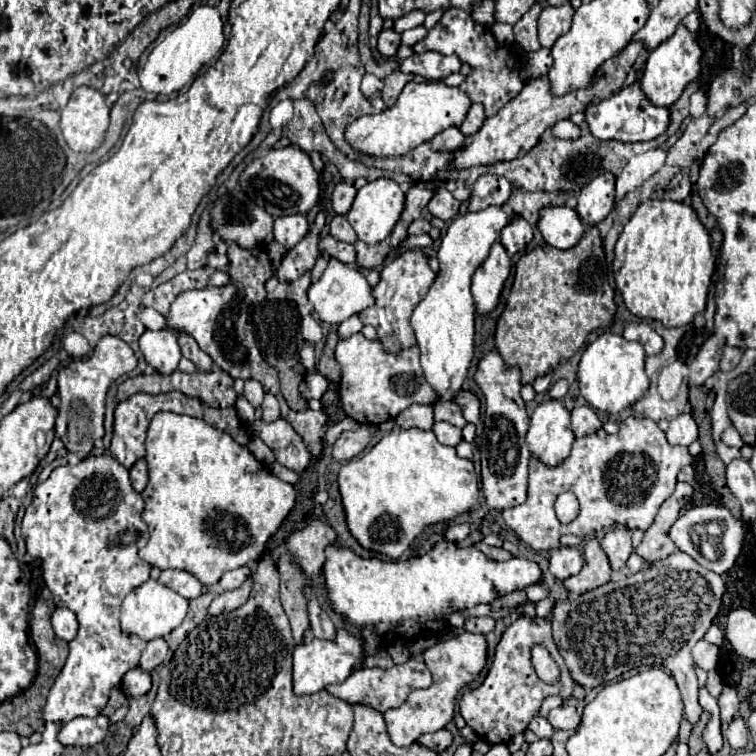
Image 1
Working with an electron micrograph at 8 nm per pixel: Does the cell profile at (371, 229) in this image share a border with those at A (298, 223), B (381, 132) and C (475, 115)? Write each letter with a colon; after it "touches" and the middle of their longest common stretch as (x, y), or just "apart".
A: apart
B: apart
C: apart

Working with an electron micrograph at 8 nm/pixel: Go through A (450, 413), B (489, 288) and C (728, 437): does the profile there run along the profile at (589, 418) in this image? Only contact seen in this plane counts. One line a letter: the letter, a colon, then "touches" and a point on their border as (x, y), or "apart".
A: apart
B: apart
C: apart

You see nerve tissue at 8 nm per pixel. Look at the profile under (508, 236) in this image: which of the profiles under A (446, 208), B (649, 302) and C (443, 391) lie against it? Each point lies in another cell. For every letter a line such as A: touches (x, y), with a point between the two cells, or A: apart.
A: apart
B: apart
C: touches (506, 226)

